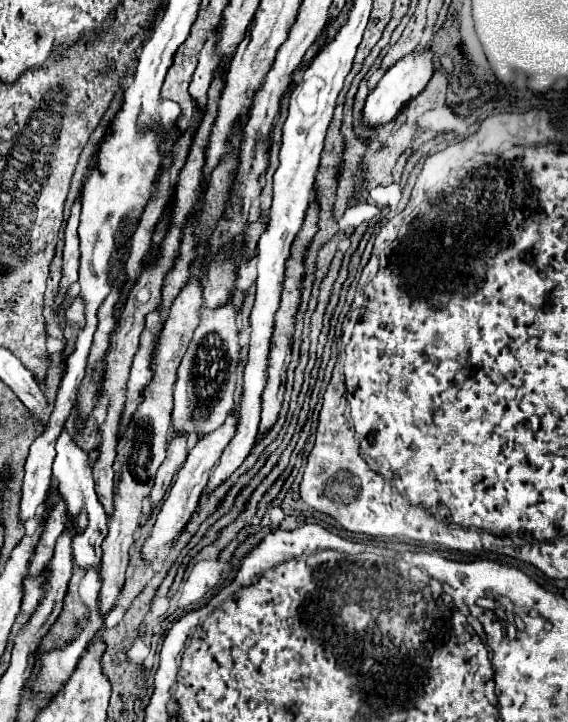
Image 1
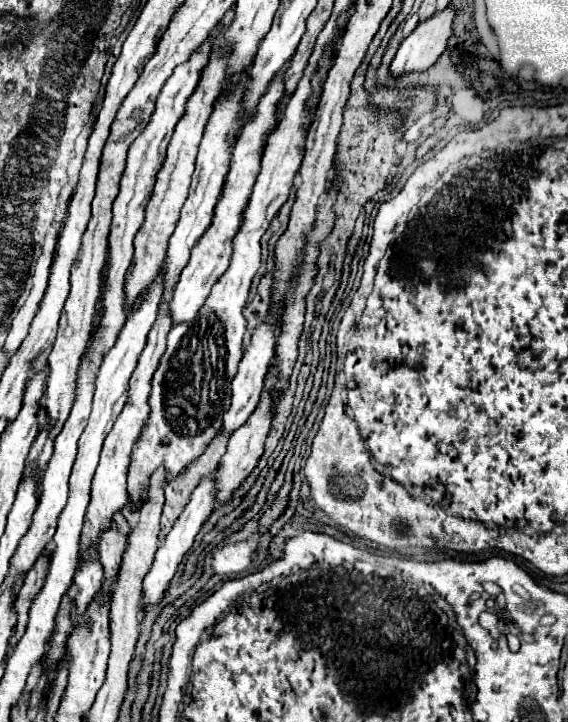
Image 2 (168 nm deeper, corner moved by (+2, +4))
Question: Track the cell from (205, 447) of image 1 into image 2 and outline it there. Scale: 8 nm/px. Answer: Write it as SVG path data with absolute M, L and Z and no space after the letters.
M268 314L264 324L256 328L256 332L252 334L250 338L250 344L248 348L244 350L244 358L240 362L240 368L238 368L238 374L236 378L232 380L232 404L230 404L230 410L224 414L224 422L222 422L222 428L218 434L232 434L236 432L236 428L240 428L248 416L254 412L256 404L258 404L258 398L260 398L260 390L262 390L262 384L264 384L264 376L268 372L268 364L274 356L274 316Z

